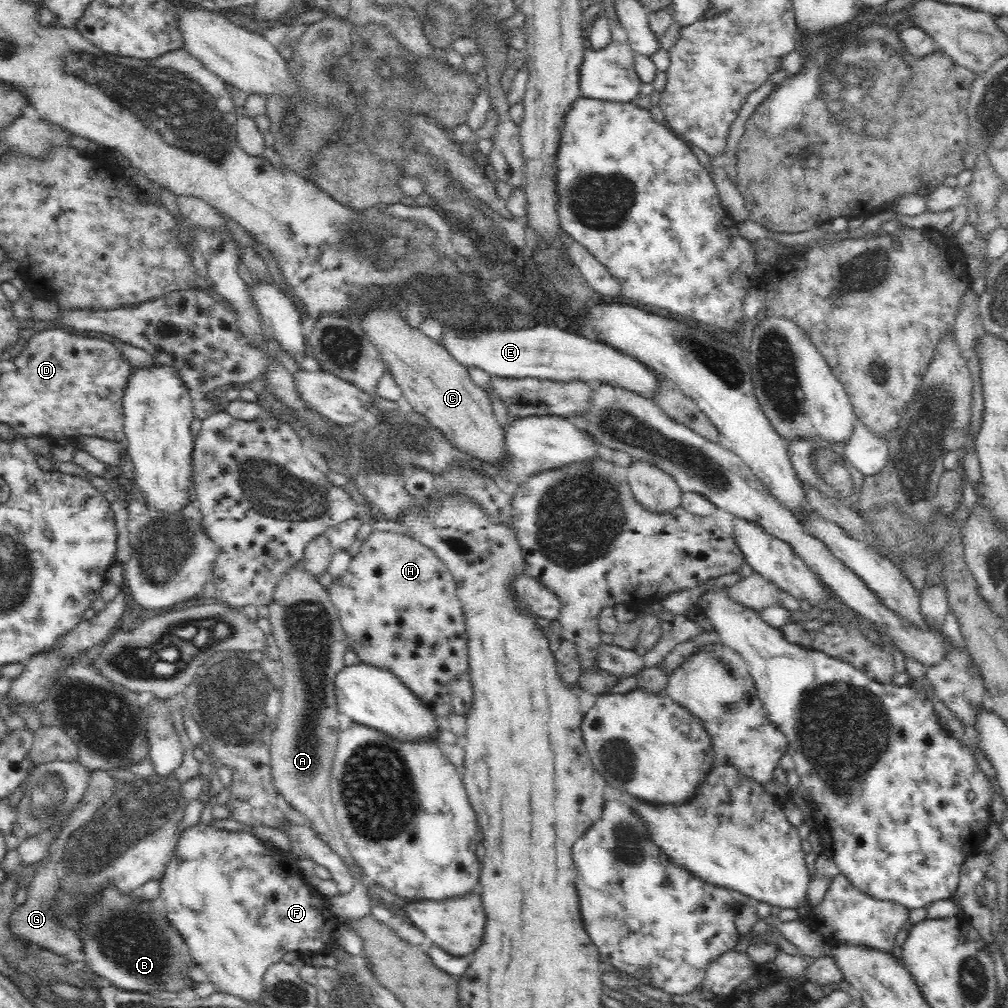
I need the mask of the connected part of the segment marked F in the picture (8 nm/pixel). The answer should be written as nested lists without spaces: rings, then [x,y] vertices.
[[[198,823],[185,828],[176,857],[159,879],[159,897],[167,917],[180,930],[192,957],[209,980],[217,982],[222,991],[250,1002],[259,1000],[263,974],[270,964],[290,952],[302,956],[328,952],[334,945],[333,932],[341,924],[330,912],[327,899],[313,896],[308,879],[296,864],[298,858],[282,851],[274,848],[273,860],[272,852],[247,829],[230,832],[219,825]]]

